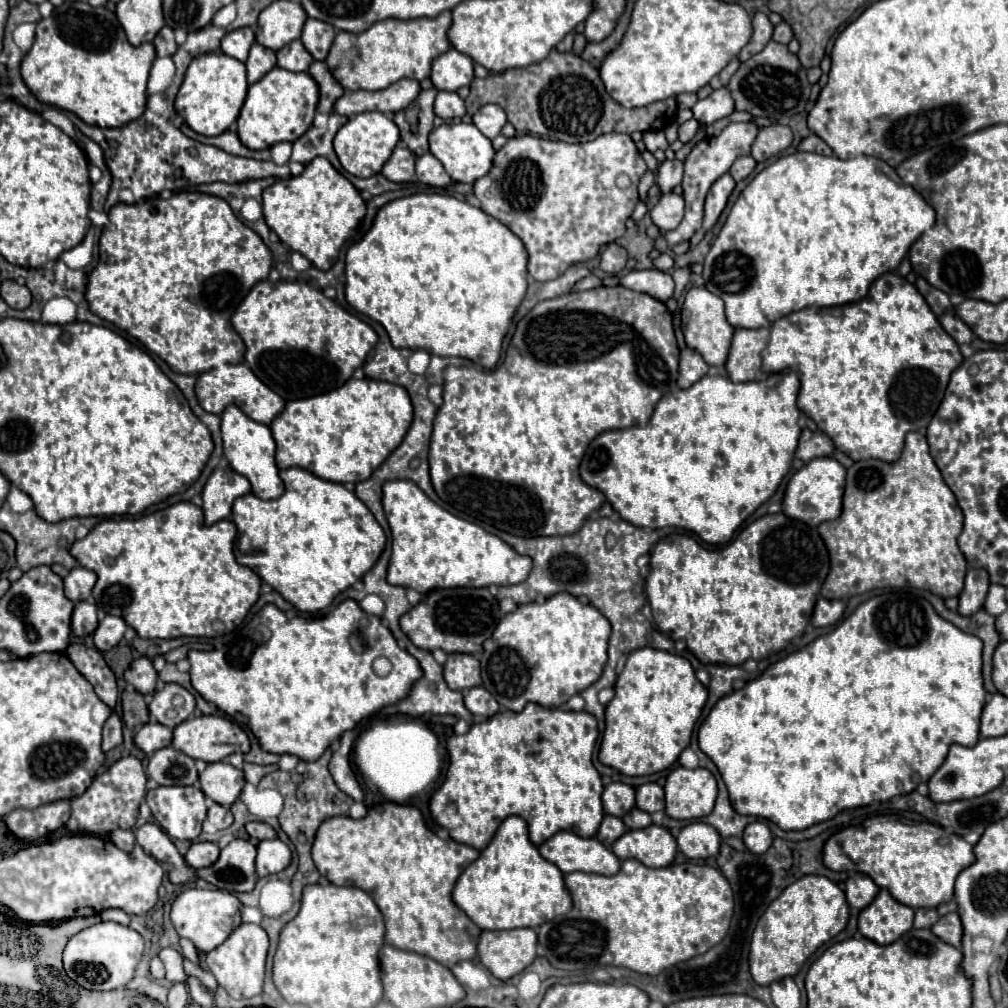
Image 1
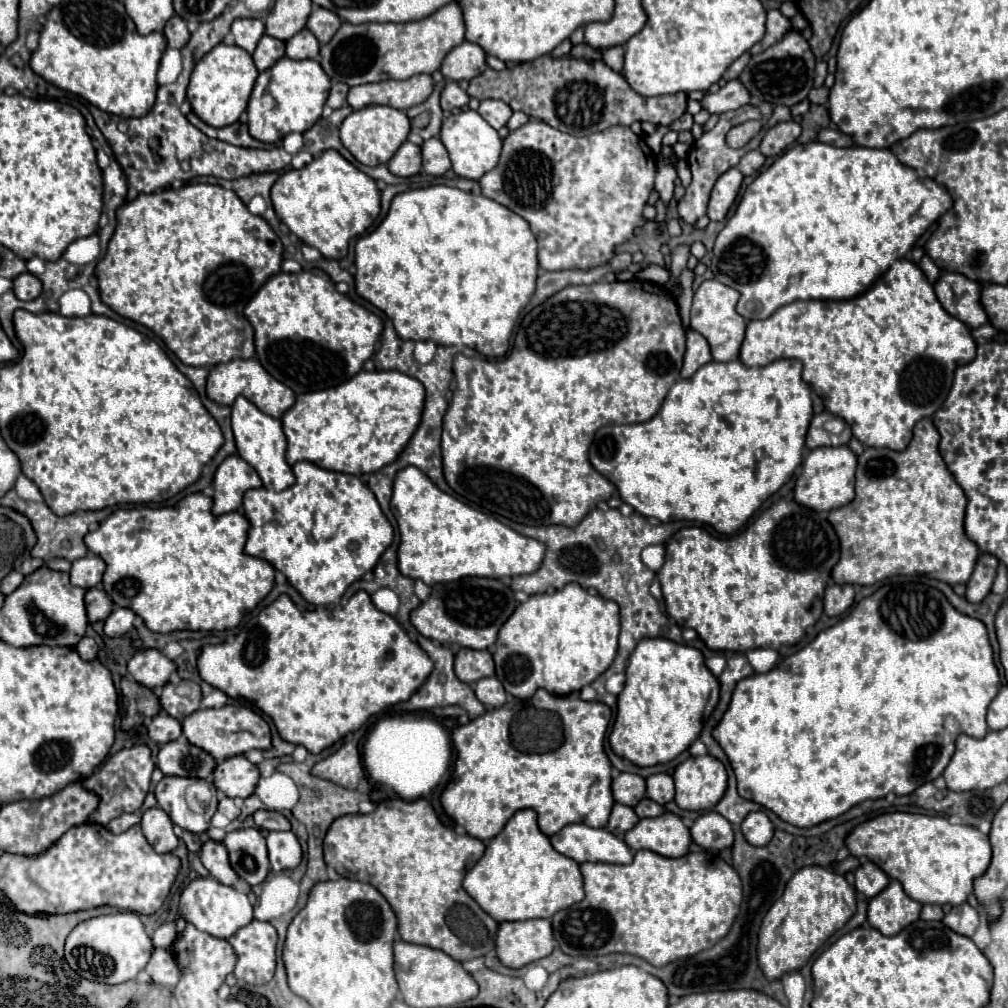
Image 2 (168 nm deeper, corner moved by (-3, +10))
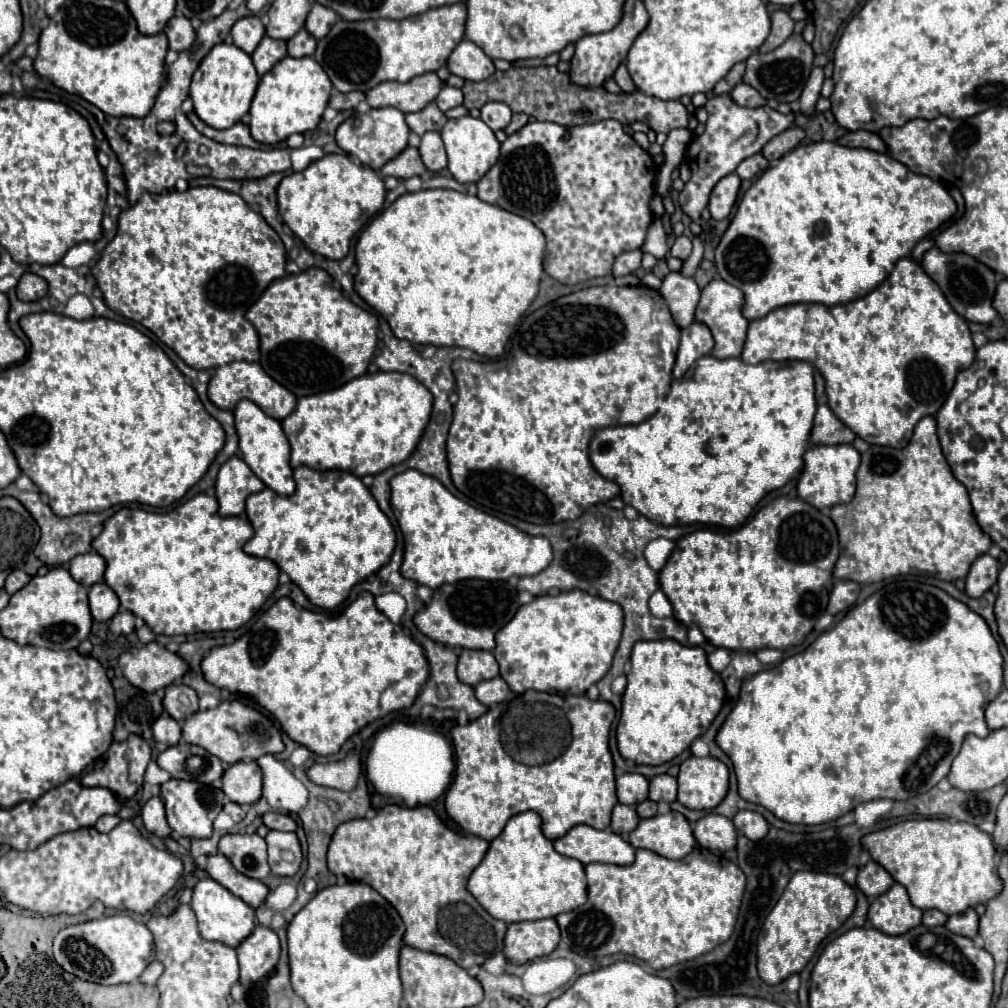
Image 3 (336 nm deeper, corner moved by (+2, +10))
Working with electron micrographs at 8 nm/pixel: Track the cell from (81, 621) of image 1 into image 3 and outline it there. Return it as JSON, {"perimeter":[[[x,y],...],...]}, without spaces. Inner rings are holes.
{"perimeter":[[[101,581],[89,587],[89,607],[95,621],[109,621],[119,611],[119,597]]]}

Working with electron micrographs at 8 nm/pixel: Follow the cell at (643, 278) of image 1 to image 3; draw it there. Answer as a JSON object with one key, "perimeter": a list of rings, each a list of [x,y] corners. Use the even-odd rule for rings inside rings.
{"perimeter":[[[685,235],[677,237],[673,247],[671,247],[671,255],[679,257],[679,259],[687,259],[691,255],[691,239],[685,237]]]}

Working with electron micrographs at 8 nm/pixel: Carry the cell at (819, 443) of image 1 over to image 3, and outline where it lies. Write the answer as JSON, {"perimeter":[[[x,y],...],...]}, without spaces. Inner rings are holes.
{"perimeter":[[[819,405],[815,415],[815,425],[811,431],[811,441],[821,445],[835,445],[835,443],[853,443],[855,433],[845,427],[827,405]]]}

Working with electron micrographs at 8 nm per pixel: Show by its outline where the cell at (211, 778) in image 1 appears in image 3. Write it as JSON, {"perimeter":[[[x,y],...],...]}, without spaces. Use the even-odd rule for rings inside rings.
{"perimeter":[[[237,761],[225,771],[221,783],[221,789],[229,801],[239,805],[253,805],[261,799],[263,773],[257,761]]]}

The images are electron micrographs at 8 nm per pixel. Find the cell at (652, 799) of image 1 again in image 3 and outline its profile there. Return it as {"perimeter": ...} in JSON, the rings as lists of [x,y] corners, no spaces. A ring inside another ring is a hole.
{"perimeter":[[[671,775],[653,777],[651,787],[649,787],[649,799],[673,803],[677,799],[677,779]]]}

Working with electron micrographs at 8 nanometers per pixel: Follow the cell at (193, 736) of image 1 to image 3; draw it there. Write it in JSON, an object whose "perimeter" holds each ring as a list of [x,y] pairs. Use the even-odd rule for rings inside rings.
{"perimeter":[[[221,701],[215,709],[193,713],[183,725],[183,739],[191,745],[199,745],[219,757],[225,765],[237,761],[255,761],[267,753],[281,753],[285,743],[275,723],[261,711],[243,705],[241,701]]]}

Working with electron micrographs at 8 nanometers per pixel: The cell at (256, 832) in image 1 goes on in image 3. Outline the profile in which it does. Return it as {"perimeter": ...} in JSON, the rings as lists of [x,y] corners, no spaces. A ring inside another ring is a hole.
{"perimeter":[[[265,813],[263,823],[269,829],[277,829],[277,831],[295,831],[297,829],[295,819],[291,819],[289,815],[283,815],[283,813]]]}

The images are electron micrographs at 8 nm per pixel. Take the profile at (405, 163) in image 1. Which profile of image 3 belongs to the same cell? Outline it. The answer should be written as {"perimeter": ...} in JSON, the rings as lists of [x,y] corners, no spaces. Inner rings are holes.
{"perimeter":[[[407,147],[403,153],[399,153],[395,159],[385,163],[381,169],[383,175],[393,175],[393,177],[401,177],[401,179],[409,179],[413,175],[423,175],[425,171],[427,169],[415,147]]]}

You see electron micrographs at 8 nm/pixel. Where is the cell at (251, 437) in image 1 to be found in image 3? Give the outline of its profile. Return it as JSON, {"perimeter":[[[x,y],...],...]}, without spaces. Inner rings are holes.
{"perimeter":[[[239,401],[235,407],[235,427],[239,435],[239,449],[243,453],[243,461],[253,469],[253,473],[275,493],[291,495],[295,491],[293,471],[289,465],[291,447],[281,429],[281,423],[269,415],[265,415],[253,401]]]}

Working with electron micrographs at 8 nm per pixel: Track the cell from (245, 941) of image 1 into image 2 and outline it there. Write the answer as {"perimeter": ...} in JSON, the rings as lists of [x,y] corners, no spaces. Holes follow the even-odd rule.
{"perimeter":[[[252,919],[246,927],[228,937],[238,957],[234,977],[248,985],[268,983],[276,969],[276,941],[276,929],[268,921],[258,919]]]}

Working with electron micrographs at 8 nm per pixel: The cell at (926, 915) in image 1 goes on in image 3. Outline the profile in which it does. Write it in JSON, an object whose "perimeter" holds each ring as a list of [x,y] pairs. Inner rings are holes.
{"perimeter":[[[927,909],[923,911],[923,925],[925,927],[935,927],[935,925],[945,925],[947,915],[937,911],[937,909]]]}

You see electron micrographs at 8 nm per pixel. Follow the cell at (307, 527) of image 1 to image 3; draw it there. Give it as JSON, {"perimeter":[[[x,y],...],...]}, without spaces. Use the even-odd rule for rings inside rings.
{"perimeter":[[[297,467],[293,477],[297,489],[289,497],[277,495],[271,489],[263,489],[247,497],[245,515],[251,521],[255,535],[245,543],[245,553],[271,559],[283,573],[291,577],[295,585],[301,587],[313,605],[321,609],[333,609],[349,597],[353,585],[361,583],[389,563],[395,549],[395,531],[387,515],[379,509],[375,497],[357,475],[347,471],[315,471],[311,467]]]}

